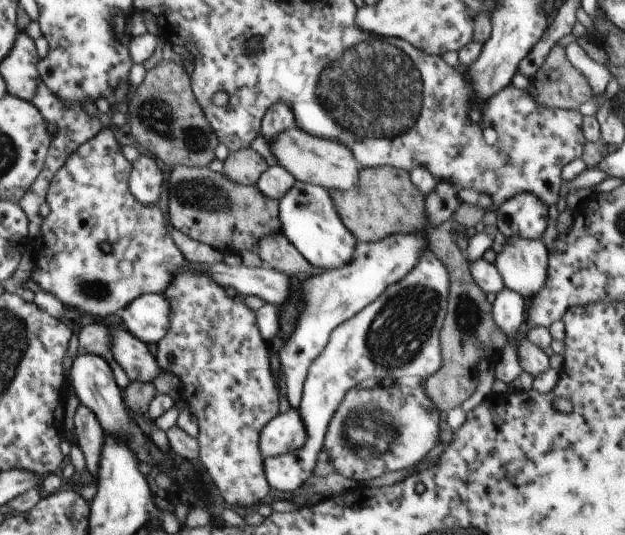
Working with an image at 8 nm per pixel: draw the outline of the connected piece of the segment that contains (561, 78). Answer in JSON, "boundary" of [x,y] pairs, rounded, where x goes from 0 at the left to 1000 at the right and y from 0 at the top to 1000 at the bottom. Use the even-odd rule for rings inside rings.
{"boundary":[[[888,82],[874,103],[862,133],[843,151],[842,168],[869,200],[926,206],[930,196],[950,183],[950,174],[939,151],[941,148],[907,112],[904,90]]]}

